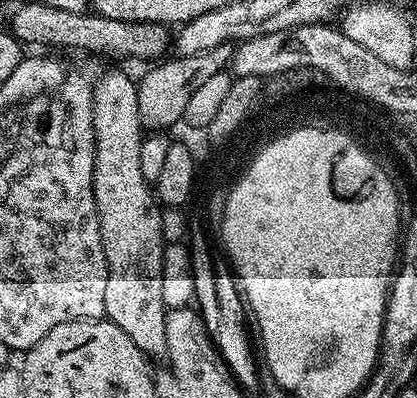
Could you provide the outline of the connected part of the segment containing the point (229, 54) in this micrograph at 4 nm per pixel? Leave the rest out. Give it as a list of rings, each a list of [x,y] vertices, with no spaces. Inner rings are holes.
[[[224,43],[223,45],[215,45],[215,49],[207,49],[207,53],[195,53],[195,57],[187,57],[186,55],[177,55],[176,57],[172,57],[173,59],[166,58],[164,61],[158,62],[156,65],[150,66],[153,67],[149,72],[146,73],[142,79],[139,79],[137,83],[137,96],[139,97],[139,117],[141,118],[142,128],[148,129],[150,132],[157,133],[162,129],[169,129],[165,127],[173,127],[182,122],[184,120],[184,111],[187,109],[187,103],[190,101],[191,97],[195,94],[195,89],[199,88],[199,85],[202,85],[206,82],[206,80],[210,80],[215,73],[219,73],[220,71],[226,70],[230,66],[231,60],[233,58],[234,52],[234,44]]]

